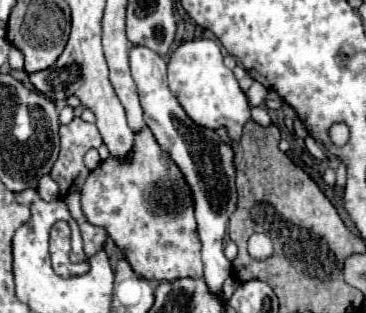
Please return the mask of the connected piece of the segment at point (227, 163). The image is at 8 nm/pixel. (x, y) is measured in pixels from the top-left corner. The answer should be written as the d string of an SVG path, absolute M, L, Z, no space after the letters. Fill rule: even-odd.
M146 47L130 49L130 69L134 83L138 87L140 103L144 109L144 123L150 127L154 139L162 147L164 153L172 159L172 163L182 171L186 179L192 201L194 201L194 217L198 223L198 237L202 241L202 261L204 261L204 279L212 293L218 293L222 281L232 275L232 265L224 257L224 235L228 227L228 219L236 209L238 191L236 191L236 171L234 171L234 151L228 143L220 139L220 135L212 129L196 125L176 95L168 89L166 81L166 61Z

